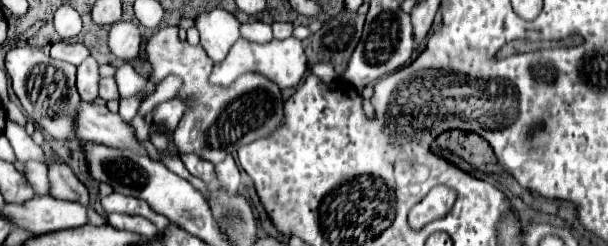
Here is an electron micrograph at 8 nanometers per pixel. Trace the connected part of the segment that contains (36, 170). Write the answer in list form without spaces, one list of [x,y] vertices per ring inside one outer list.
[[[28,160],[24,162],[24,176],[30,182],[30,186],[34,188],[36,194],[48,194],[48,166],[36,160]]]

